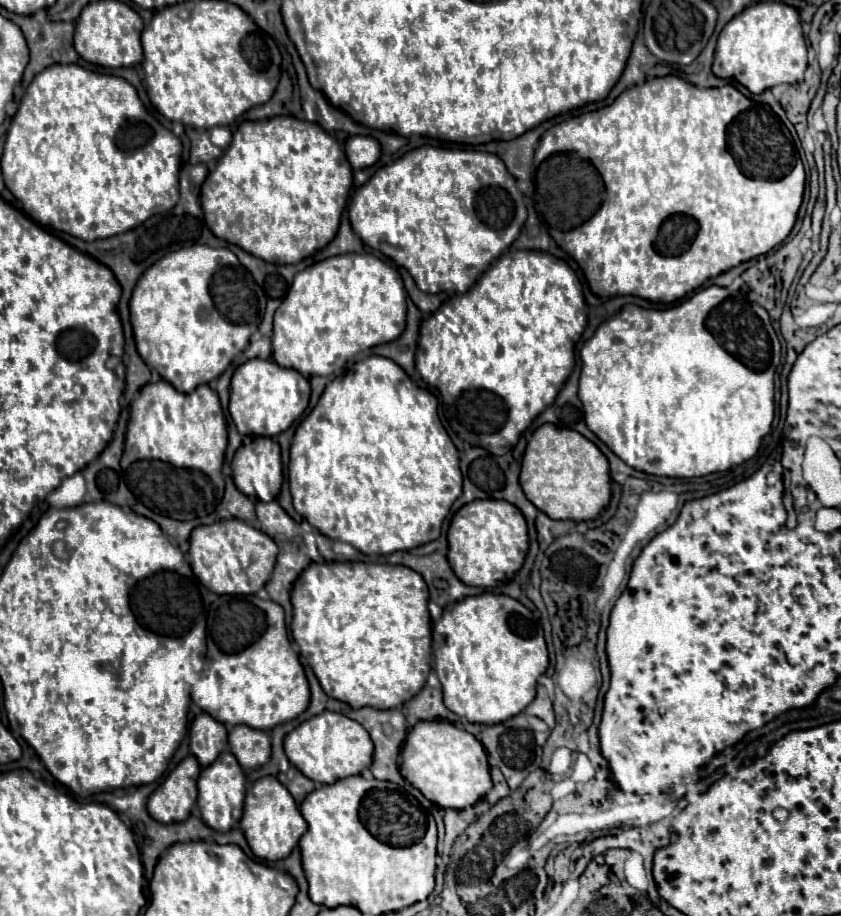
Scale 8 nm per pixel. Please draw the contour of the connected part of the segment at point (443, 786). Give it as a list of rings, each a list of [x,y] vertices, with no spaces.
[[[431,720],[413,726],[403,744],[401,758],[401,776],[441,808],[463,810],[475,806],[493,788],[483,744],[451,722]]]

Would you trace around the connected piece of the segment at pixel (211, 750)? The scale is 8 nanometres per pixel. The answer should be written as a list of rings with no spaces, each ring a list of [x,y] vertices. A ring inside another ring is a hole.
[[[199,714],[189,730],[189,748],[201,766],[209,766],[227,746],[227,728],[209,714]]]

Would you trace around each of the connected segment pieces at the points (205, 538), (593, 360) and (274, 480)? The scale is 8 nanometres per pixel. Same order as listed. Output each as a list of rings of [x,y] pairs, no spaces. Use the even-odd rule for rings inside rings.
[[[237,518],[221,520],[211,526],[197,526],[191,532],[189,564],[193,574],[203,586],[207,586],[207,590],[217,594],[255,594],[269,580],[275,558],[275,542],[267,534]]]
[[[709,286],[693,294],[689,300],[665,308],[665,310],[641,310],[637,306],[627,306],[607,322],[603,322],[593,338],[583,344],[581,348],[581,376],[579,376],[579,400],[585,410],[585,422],[587,428],[611,448],[611,444],[635,444],[639,452],[625,456],[619,450],[619,458],[640,472],[649,475],[670,478],[703,477],[713,472],[727,470],[731,466],[743,464],[745,460],[753,458],[761,446],[763,436],[771,430],[773,414],[775,414],[775,398],[773,398],[773,378],[775,378],[775,366],[779,366],[781,360],[781,344],[779,338],[771,326],[771,318],[765,308],[759,304],[749,304],[747,296],[741,292],[729,292],[721,286]]]
[[[257,436],[257,438],[245,440],[245,444],[235,452],[231,468],[233,468],[235,486],[245,496],[261,500],[261,502],[271,502],[277,498],[283,484],[283,464],[281,464],[281,448],[275,438]]]

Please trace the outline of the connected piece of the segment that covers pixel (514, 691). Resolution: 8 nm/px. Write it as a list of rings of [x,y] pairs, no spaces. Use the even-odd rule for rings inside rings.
[[[479,594],[455,602],[443,610],[443,616],[433,622],[433,656],[435,672],[443,684],[445,706],[471,724],[499,724],[523,712],[535,698],[537,678],[547,670],[549,656],[541,624],[517,600],[503,594]]]

